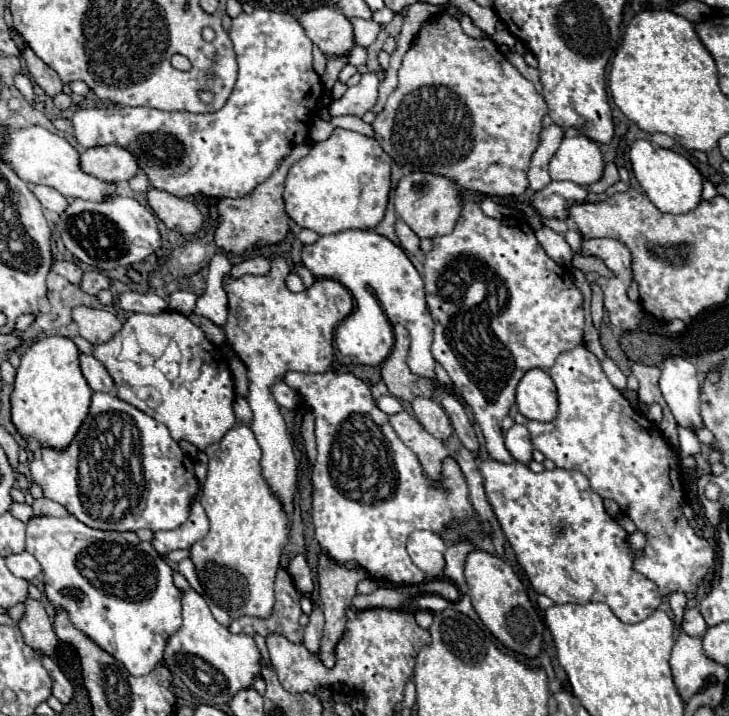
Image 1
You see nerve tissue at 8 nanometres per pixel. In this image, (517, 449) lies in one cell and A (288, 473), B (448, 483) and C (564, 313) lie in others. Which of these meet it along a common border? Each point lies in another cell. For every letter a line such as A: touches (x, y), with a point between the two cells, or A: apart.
A: apart
B: apart
C: touches (507, 448)

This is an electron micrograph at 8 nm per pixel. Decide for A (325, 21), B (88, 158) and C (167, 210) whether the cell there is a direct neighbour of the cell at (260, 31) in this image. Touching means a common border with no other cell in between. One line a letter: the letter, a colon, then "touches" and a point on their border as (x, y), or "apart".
A: touches (305, 31)
B: touches (117, 145)
C: touches (171, 193)

